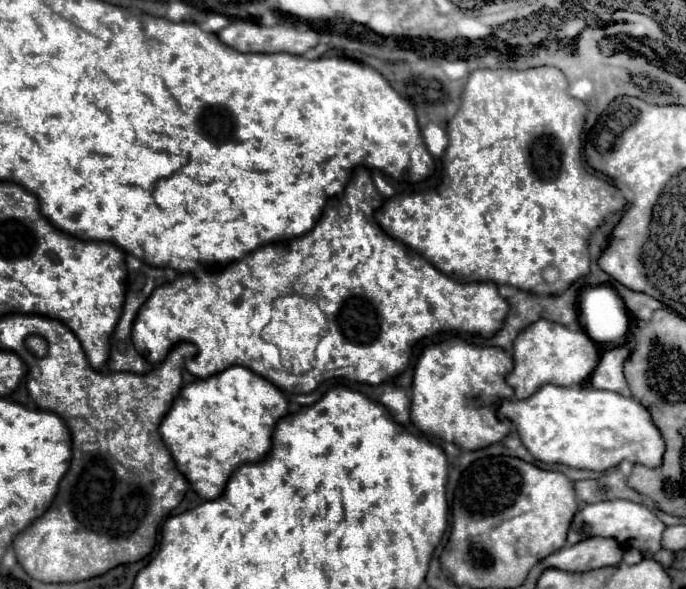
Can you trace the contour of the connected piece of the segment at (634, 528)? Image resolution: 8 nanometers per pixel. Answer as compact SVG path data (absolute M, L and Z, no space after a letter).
M612 499L612 501L592 503L580 509L572 519L572 525L568 531L568 543L574 545L590 537L604 537L604 539L616 539L620 545L626 545L626 547L636 547L644 557L654 557L662 549L664 529L666 525L646 505L634 503L628 499Z

